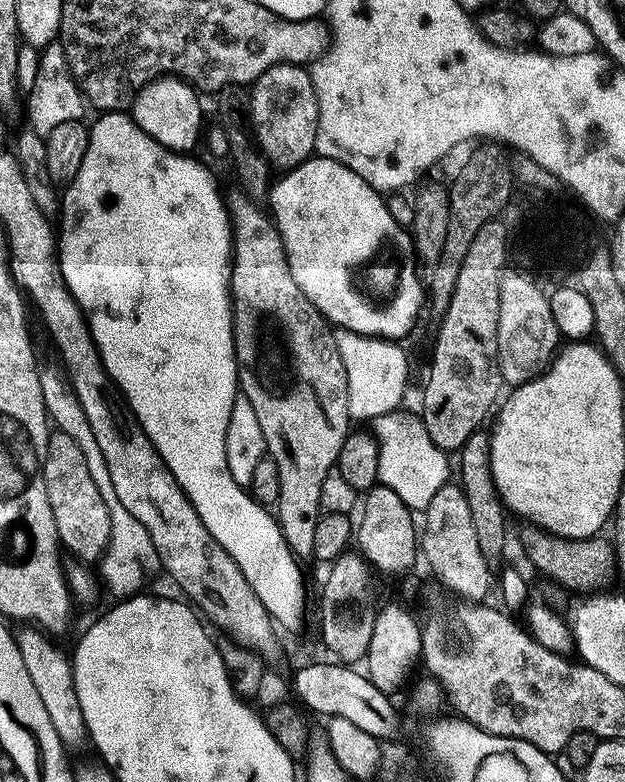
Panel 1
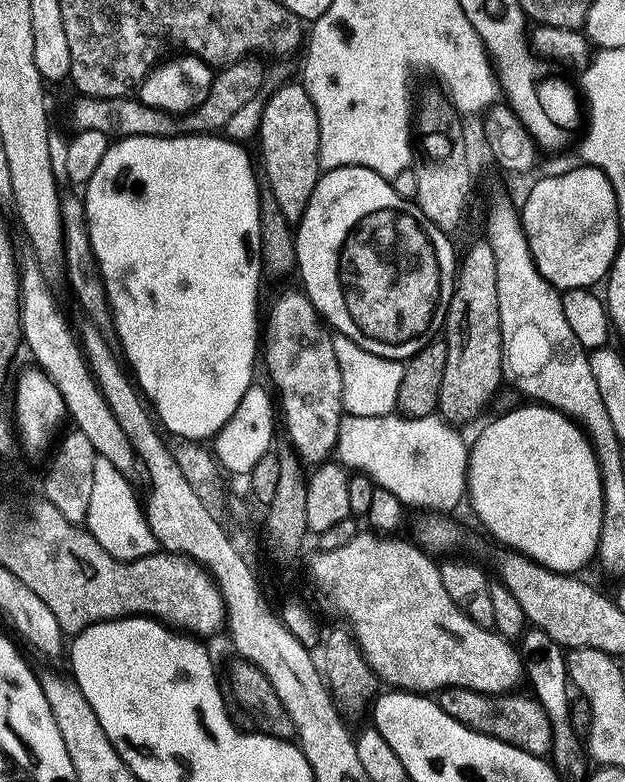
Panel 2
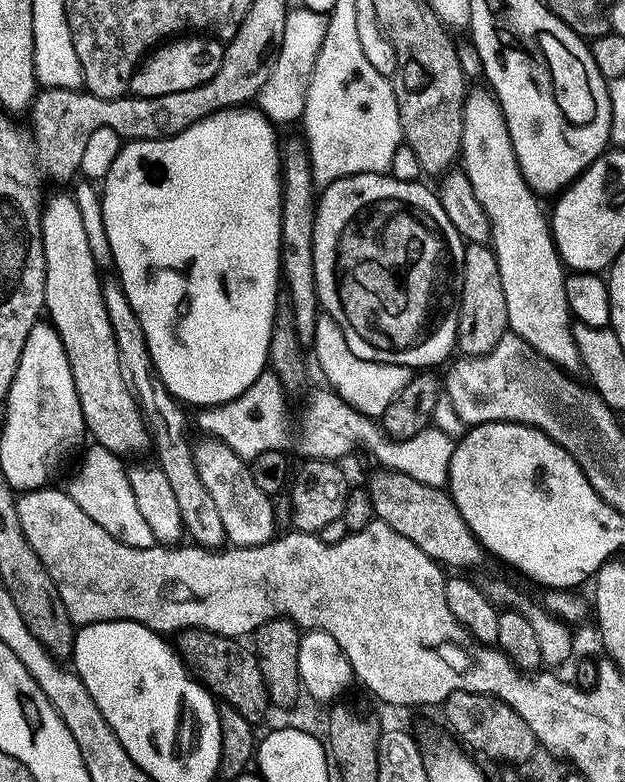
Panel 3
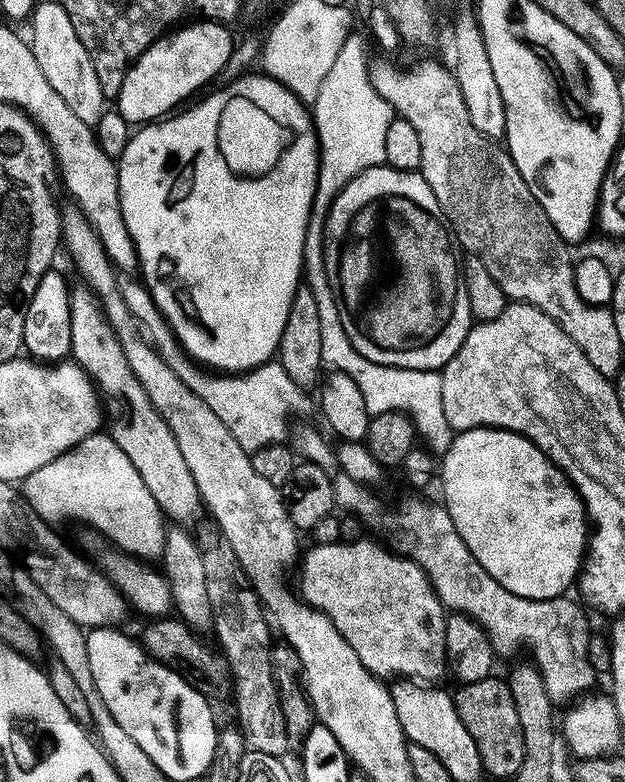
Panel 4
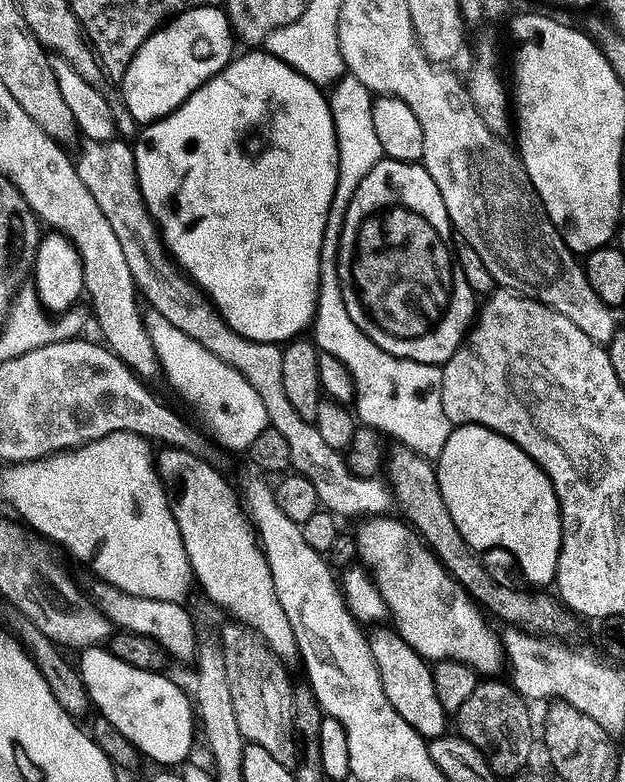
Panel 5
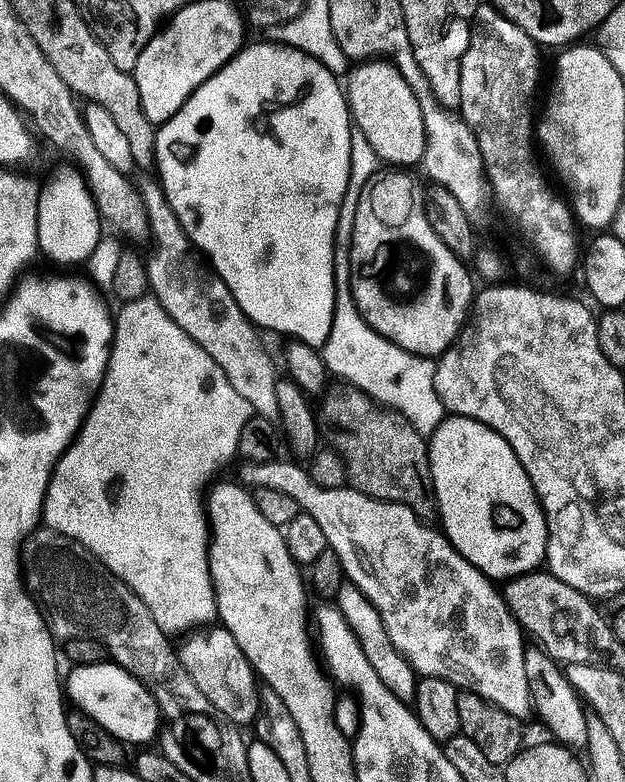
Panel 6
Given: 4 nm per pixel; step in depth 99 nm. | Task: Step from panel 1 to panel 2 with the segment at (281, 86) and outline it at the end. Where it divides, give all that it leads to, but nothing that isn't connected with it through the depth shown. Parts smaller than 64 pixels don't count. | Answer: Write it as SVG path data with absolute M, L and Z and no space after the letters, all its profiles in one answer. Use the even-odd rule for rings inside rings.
M303 83L288 84L285 88L278 89L269 100L266 100L264 113L260 119L259 140L260 156L264 159L264 168L262 164L263 179L274 194L274 198L278 200L282 214L286 216L291 225L299 225L300 219L306 214L306 206L310 204L310 198L322 175L318 110L314 106L312 96L304 89Z

